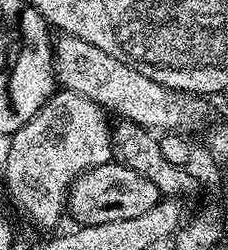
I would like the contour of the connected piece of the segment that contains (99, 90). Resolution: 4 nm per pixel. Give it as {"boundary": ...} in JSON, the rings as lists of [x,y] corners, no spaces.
{"boundary":[[[60,35],[53,47],[55,75],[66,91],[81,94],[110,113],[117,112],[118,117],[159,134],[192,134],[198,130],[205,116],[205,108],[198,95],[161,86],[161,82],[145,78],[141,70],[133,70],[133,66],[117,62],[113,54],[105,54],[105,50],[97,50],[93,42],[85,42],[76,36]]]}

